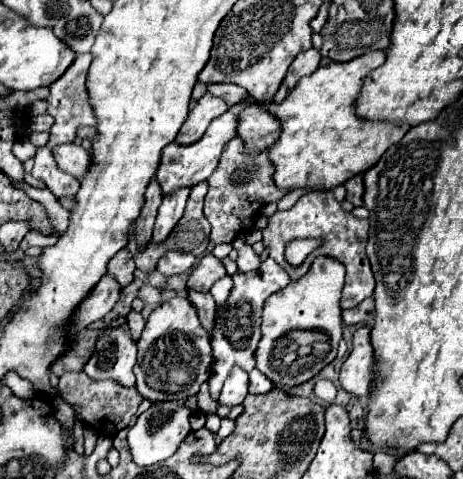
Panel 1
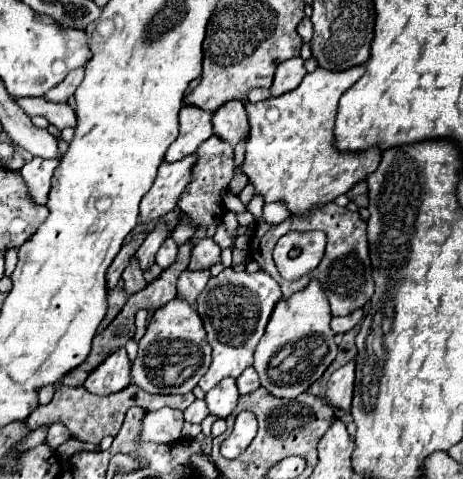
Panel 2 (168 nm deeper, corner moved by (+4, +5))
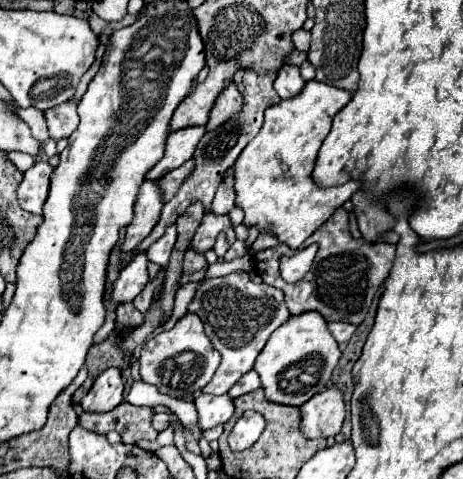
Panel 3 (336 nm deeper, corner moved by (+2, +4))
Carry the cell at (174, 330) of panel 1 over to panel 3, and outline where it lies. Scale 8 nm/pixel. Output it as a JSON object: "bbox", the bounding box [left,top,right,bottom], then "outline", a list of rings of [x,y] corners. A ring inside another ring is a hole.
{"bbox":[140,312,220,398],"outline":[[[192,312],[184,314],[174,324],[174,328],[150,338],[140,352],[142,380],[154,384],[162,394],[170,394],[174,398],[202,390],[212,380],[218,366],[220,366],[220,354],[214,350],[208,336],[204,334],[202,320]]]}

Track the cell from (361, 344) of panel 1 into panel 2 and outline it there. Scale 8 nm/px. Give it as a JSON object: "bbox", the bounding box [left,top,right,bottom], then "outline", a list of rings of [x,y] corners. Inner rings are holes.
{"bbox":[324,361,354,411],"outline":[[[354,361],[332,373],[324,393],[324,403],[348,411],[352,401],[352,391],[354,391]]]}

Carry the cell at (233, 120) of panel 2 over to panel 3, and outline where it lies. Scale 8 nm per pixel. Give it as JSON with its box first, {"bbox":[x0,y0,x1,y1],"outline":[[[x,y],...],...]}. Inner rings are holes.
{"bbox":[206,84,244,130],"outline":[[[230,84],[230,86],[224,88],[224,92],[218,96],[218,100],[216,100],[216,104],[214,104],[212,112],[210,112],[210,120],[208,120],[206,128],[212,130],[212,128],[218,128],[220,124],[226,124],[228,120],[232,120],[232,116],[234,116],[236,112],[240,112],[242,104],[244,104],[244,100],[242,100],[240,92],[236,90],[234,84]]]}

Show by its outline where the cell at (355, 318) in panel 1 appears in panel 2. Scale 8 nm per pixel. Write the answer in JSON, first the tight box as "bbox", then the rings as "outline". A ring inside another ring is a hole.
{"bbox":[330,311,362,333],"outline":[[[354,311],[354,315],[346,315],[346,317],[334,317],[332,319],[332,323],[330,323],[330,327],[332,327],[332,331],[334,333],[346,333],[346,331],[350,331],[360,319],[362,319],[362,311]]]}

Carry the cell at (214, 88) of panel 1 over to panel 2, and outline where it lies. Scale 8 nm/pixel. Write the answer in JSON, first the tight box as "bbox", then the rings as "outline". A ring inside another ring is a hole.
{"bbox":[242,65,380,215],"outline":[[[364,65],[354,67],[350,71],[338,71],[330,73],[322,67],[318,67],[314,73],[308,73],[300,87],[296,87],[290,93],[284,93],[282,97],[270,97],[262,103],[248,103],[246,111],[250,117],[250,139],[246,145],[246,159],[242,165],[242,171],[248,177],[248,183],[254,185],[254,195],[260,195],[264,203],[282,201],[286,203],[286,209],[290,215],[308,215],[310,211],[334,201],[338,195],[348,193],[356,183],[364,181],[370,173],[376,171],[380,163],[380,151],[370,149],[362,155],[342,155],[334,149],[334,119],[338,109],[338,99],[346,89],[350,89],[360,77],[364,75]]]}

